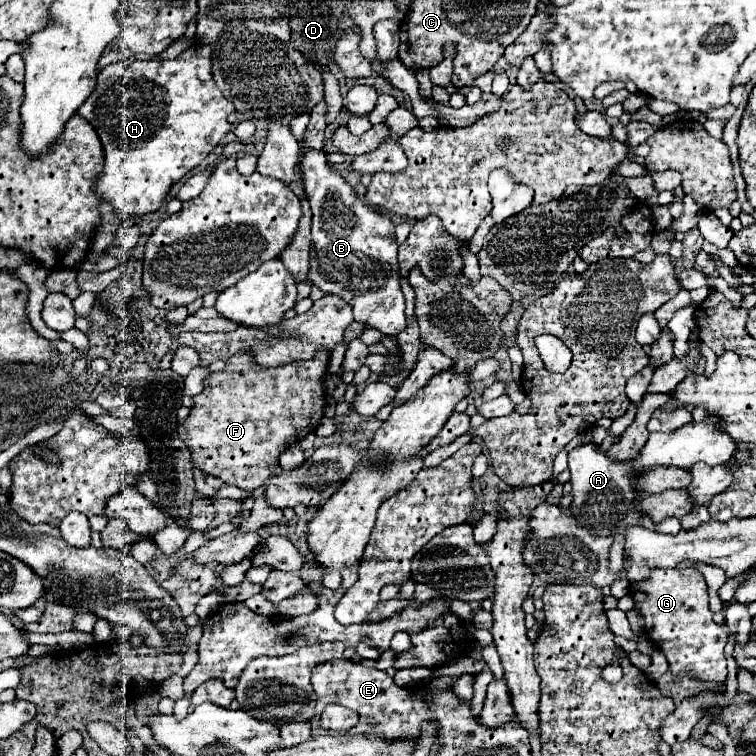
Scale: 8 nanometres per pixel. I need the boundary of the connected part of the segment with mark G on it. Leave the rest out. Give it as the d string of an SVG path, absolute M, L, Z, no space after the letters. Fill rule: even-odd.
M652 570L648 582L632 584L634 610L646 622L646 636L664 652L668 658L672 674L678 674L684 668L692 668L700 680L726 680L726 630L712 620L708 608L708 586L700 570Z

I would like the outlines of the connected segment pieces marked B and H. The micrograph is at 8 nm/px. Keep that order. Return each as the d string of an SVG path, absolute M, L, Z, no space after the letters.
M308 150L302 158L304 190L312 206L312 248L308 280L326 294L338 294L354 308L354 320L376 328L386 336L398 336L406 328L404 318L404 294L400 290L398 272L398 244L394 238L394 224L390 216L378 214L372 208L358 208L356 190L344 180L344 176L326 162L324 152Z
M194 44L174 60L130 60L126 64L110 64L98 74L98 84L78 114L94 126L104 148L104 168L94 192L100 200L110 202L122 220L158 212L172 184L198 168L230 132L226 118L234 112L234 104L222 96L210 68L210 46Z

